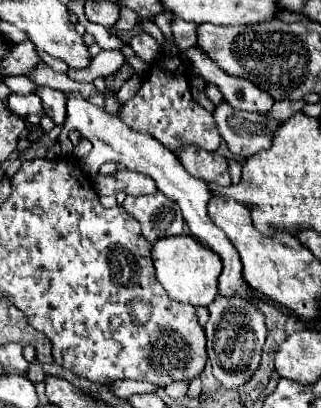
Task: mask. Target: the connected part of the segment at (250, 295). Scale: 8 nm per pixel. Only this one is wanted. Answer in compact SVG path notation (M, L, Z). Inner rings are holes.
M68 95L68 105L66 105L66 109L68 109L66 123L64 123L64 129L59 136L62 154L66 155L72 153L74 149L73 144L68 138L69 133L71 131L80 131L82 137L86 137L86 139L94 145L94 149L92 149L92 151L82 159L84 169L86 169L92 177L98 175L98 167L100 167L102 163L106 163L106 161L122 163L122 165L126 165L126 167L132 169L132 171L140 171L140 173L144 173L144 175L150 175L150 177L156 181L158 189L160 189L168 199L172 199L172 201L180 207L180 211L182 211L182 215L184 215L184 219L186 219L186 223L188 223L188 227L190 227L190 233L192 233L192 235L194 235L202 245L210 247L212 251L216 251L216 253L220 255L222 265L224 265L224 271L222 271L222 275L220 275L218 293L220 293L222 297L240 297L240 299L244 299L244 301L248 301L248 303L254 303L254 299L256 299L256 297L254 297L254 289L246 283L246 279L244 279L244 275L242 275L242 263L240 263L240 255L238 255L238 251L236 251L234 245L228 241L228 237L224 235L224 231L220 231L220 229L210 221L210 217L208 217L208 211L206 211L206 203L208 203L208 199L210 199L210 189L208 189L208 185L206 185L202 179L196 179L196 177L188 175L188 171L184 171L180 159L178 159L172 151L168 151L162 143L158 143L156 139L152 139L152 135L144 135L144 133L132 131L126 123L122 123L120 117L112 117L112 115L108 115L102 107L94 107L94 105L90 105L82 95Z

